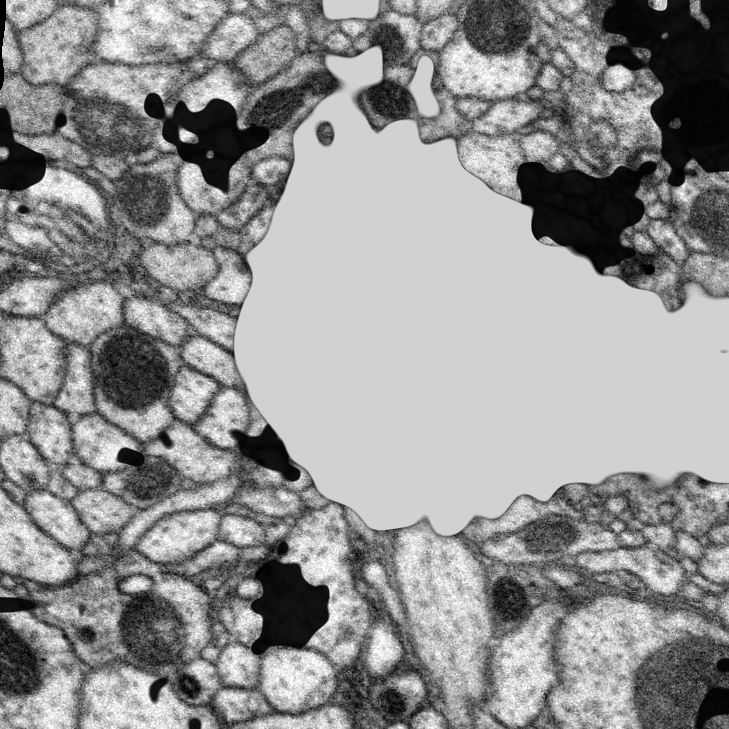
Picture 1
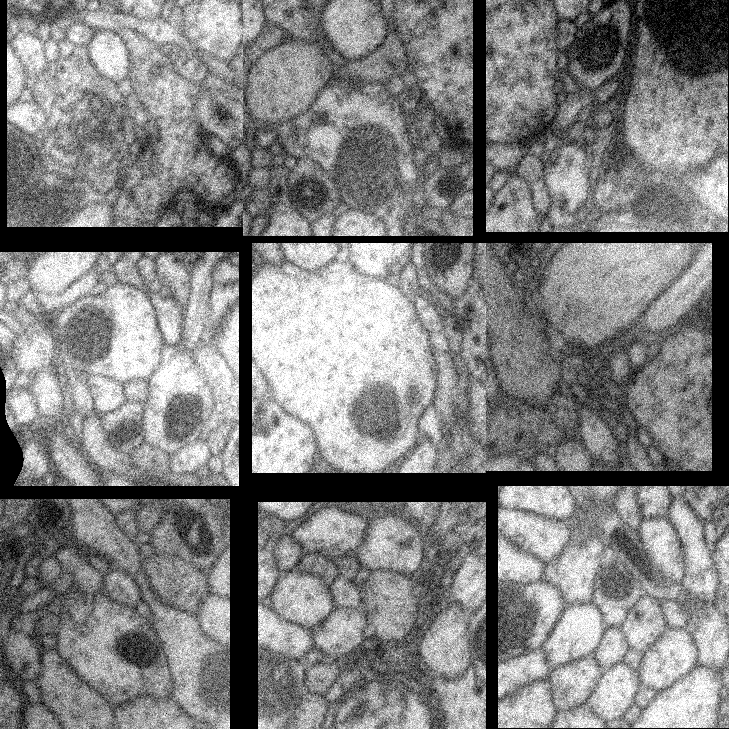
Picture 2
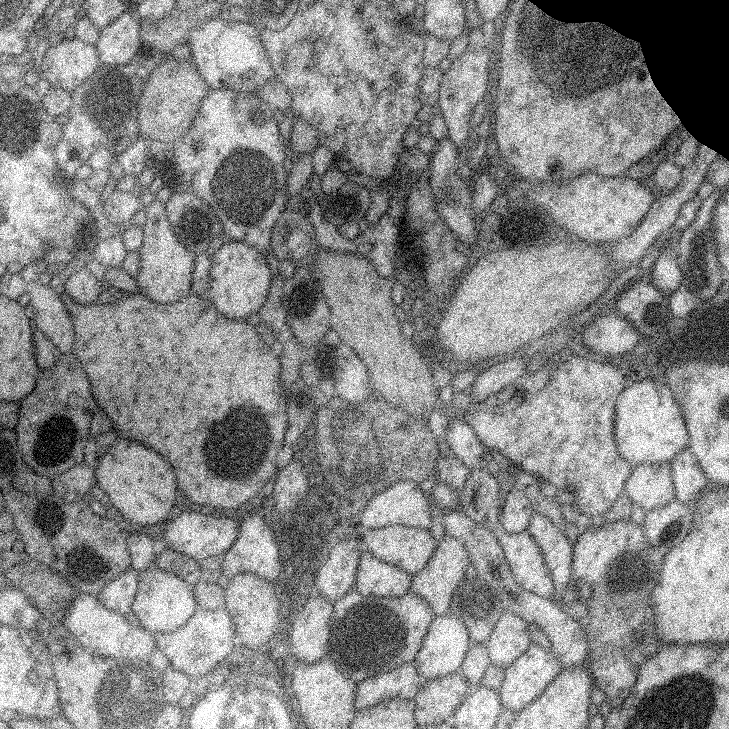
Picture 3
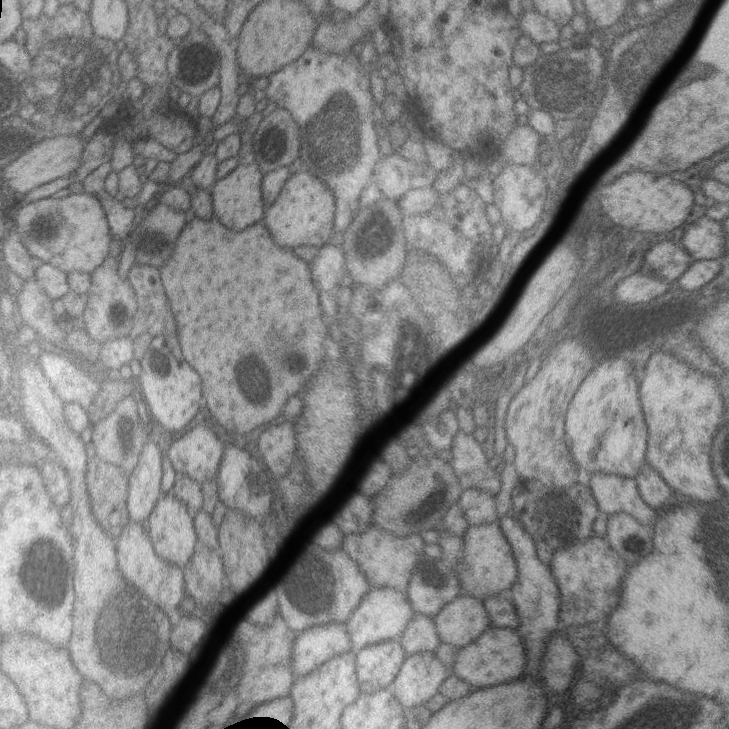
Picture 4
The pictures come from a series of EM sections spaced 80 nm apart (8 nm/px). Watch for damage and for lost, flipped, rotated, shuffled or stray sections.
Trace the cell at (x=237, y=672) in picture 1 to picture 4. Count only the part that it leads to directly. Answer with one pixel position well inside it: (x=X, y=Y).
(x=611, y=495)

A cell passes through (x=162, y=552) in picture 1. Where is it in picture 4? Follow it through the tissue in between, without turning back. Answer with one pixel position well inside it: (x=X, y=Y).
(x=487, y=570)

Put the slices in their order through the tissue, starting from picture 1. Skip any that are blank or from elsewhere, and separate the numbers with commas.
1, 3, 2, 4

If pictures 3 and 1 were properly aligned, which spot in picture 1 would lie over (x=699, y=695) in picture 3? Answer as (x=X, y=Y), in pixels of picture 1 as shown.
(x=20, y=680)

